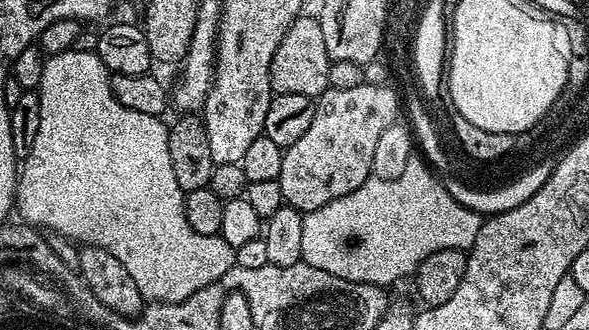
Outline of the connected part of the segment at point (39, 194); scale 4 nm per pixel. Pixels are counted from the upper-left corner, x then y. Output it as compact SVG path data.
M71 47L62 53L49 54L44 60L44 75L40 79L37 87L38 98L40 99L40 127L36 130L36 140L34 140L32 151L21 162L18 175L18 187L16 190L16 213L19 213L21 220L27 225L33 225L42 231L51 229L54 233L59 233L62 237L67 237L70 243L78 241L82 245L99 245L104 247L104 251L112 251L120 263L128 270L128 275L136 287L140 287L140 295L147 302L178 302L188 299L190 295L195 295L202 287L210 283L215 283L222 275L236 264L236 250L228 243L224 243L222 237L212 235L196 235L192 227L188 227L188 219L184 215L185 196L176 183L176 175L172 171L172 155L168 155L168 125L162 117L152 115L140 115L140 111L131 111L124 107L112 95L110 90L109 69L104 67L104 63L97 55L97 52L90 53L83 47Z

